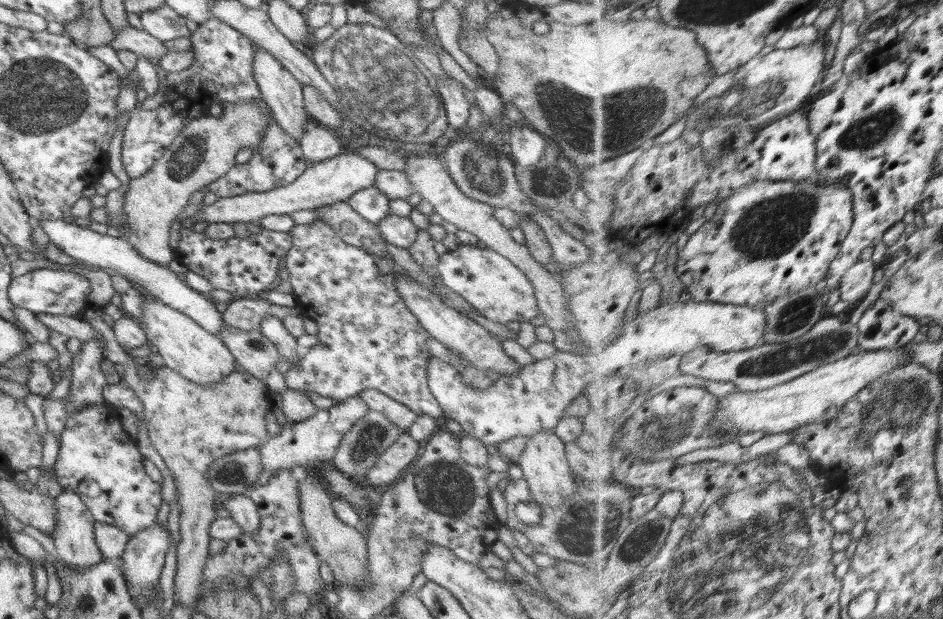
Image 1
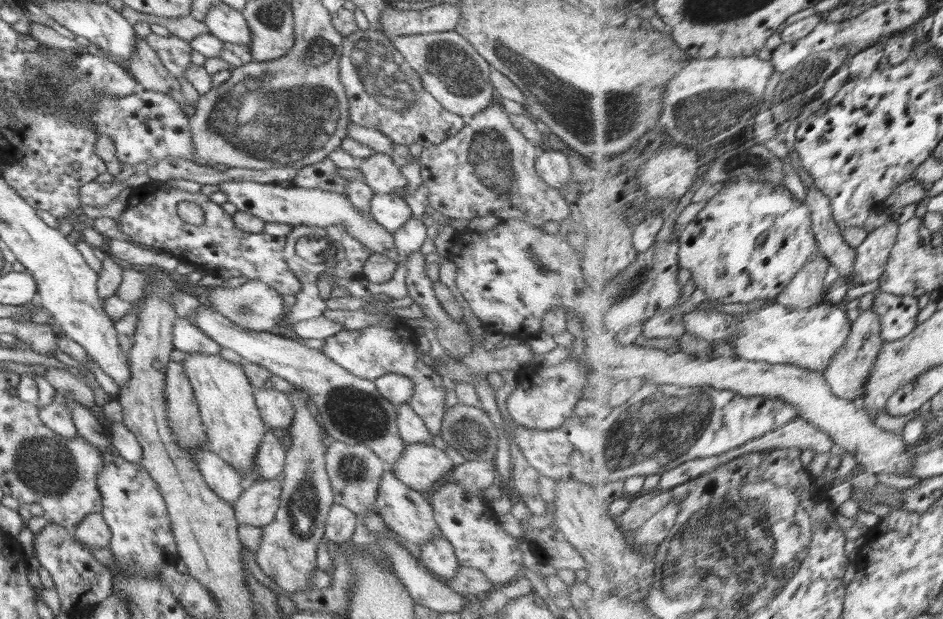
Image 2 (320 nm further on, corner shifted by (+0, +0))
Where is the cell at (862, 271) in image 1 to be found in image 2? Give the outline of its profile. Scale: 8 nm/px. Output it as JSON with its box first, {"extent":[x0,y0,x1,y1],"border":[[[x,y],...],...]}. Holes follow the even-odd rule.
{"extent":[855,220,900,284],"border":[[[890,220],[884,226],[873,230],[867,239],[857,248],[858,257],[855,264],[855,282],[866,284],[881,280],[890,262],[890,254],[898,242],[900,224]]]}

